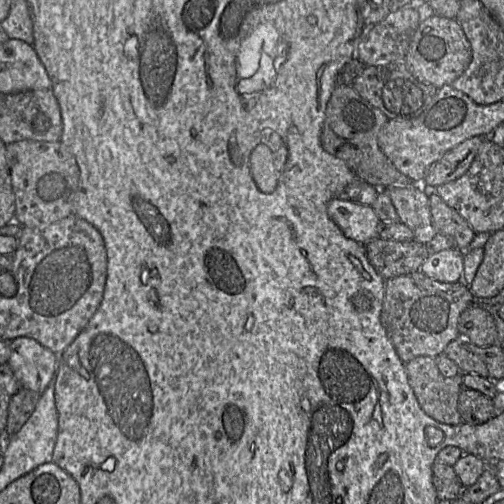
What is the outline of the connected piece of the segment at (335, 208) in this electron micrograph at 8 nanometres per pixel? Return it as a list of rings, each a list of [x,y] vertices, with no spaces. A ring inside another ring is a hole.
[[[332,198],[327,213],[343,234],[360,244],[378,237],[379,217],[371,205]]]

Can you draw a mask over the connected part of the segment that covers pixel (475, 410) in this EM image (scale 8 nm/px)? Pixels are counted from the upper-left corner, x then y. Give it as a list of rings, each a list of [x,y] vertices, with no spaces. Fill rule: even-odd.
[[[473,389],[460,392],[457,409],[463,423],[470,425],[481,425],[495,417],[493,399]]]

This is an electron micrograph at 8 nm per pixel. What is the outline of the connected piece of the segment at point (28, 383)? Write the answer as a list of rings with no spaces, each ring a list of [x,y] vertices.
[[[20,336],[10,341],[11,355],[7,364],[11,367],[14,376],[19,382],[21,389],[33,390],[43,393],[56,372],[57,357],[48,348],[41,345],[37,340]]]

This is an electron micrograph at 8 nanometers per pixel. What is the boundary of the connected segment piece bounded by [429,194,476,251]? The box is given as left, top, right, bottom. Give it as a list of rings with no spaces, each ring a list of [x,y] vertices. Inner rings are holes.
[[[437,194],[429,195],[429,204],[432,225],[439,233],[451,240],[453,248],[466,251],[475,238],[476,232],[456,210],[448,206]]]

